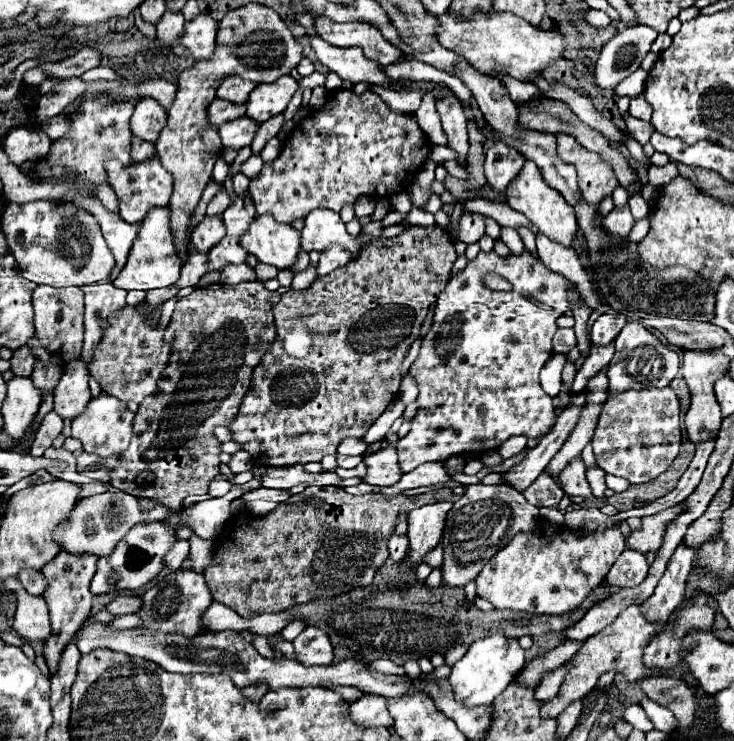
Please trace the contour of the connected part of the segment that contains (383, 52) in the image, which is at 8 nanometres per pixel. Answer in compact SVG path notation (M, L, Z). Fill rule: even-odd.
M327 17L315 19L315 31L321 39L337 47L363 47L369 59L375 59L383 65L399 61L401 51L383 39L381 31L365 21L349 21L349 23L333 23Z

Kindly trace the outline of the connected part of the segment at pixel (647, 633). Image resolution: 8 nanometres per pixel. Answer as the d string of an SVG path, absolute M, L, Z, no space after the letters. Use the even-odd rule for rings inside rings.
M639 605L627 607L615 619L615 623L605 627L599 635L593 635L591 639L587 639L581 645L581 649L575 653L575 657L571 657L569 669L567 669L567 675L565 675L565 679L561 683L559 693L553 699L541 703L541 715L547 717L547 719L557 719L567 709L569 703L573 703L577 699L583 699L587 693L591 693L595 683L597 683L597 679L599 679L599 675L603 675L611 667L619 667L619 673L625 675L631 683L643 679L647 675L647 671L649 671L643 665L643 651L645 651L645 645L649 643L649 639L655 633L659 633L659 625L657 623L649 623L647 619L643 619Z

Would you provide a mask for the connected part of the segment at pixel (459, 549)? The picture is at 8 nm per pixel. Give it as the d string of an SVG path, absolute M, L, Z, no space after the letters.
M469 485L447 513L447 523L441 539L443 547L443 585L465 587L475 581L483 565L503 549L517 533L531 531L537 525L539 507L527 503L519 491L503 485Z

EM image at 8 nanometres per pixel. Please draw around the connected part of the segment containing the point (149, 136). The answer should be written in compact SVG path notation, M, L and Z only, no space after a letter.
M139 97L135 103L135 111L131 115L131 131L133 135L155 143L159 131L167 125L167 111L151 97Z

